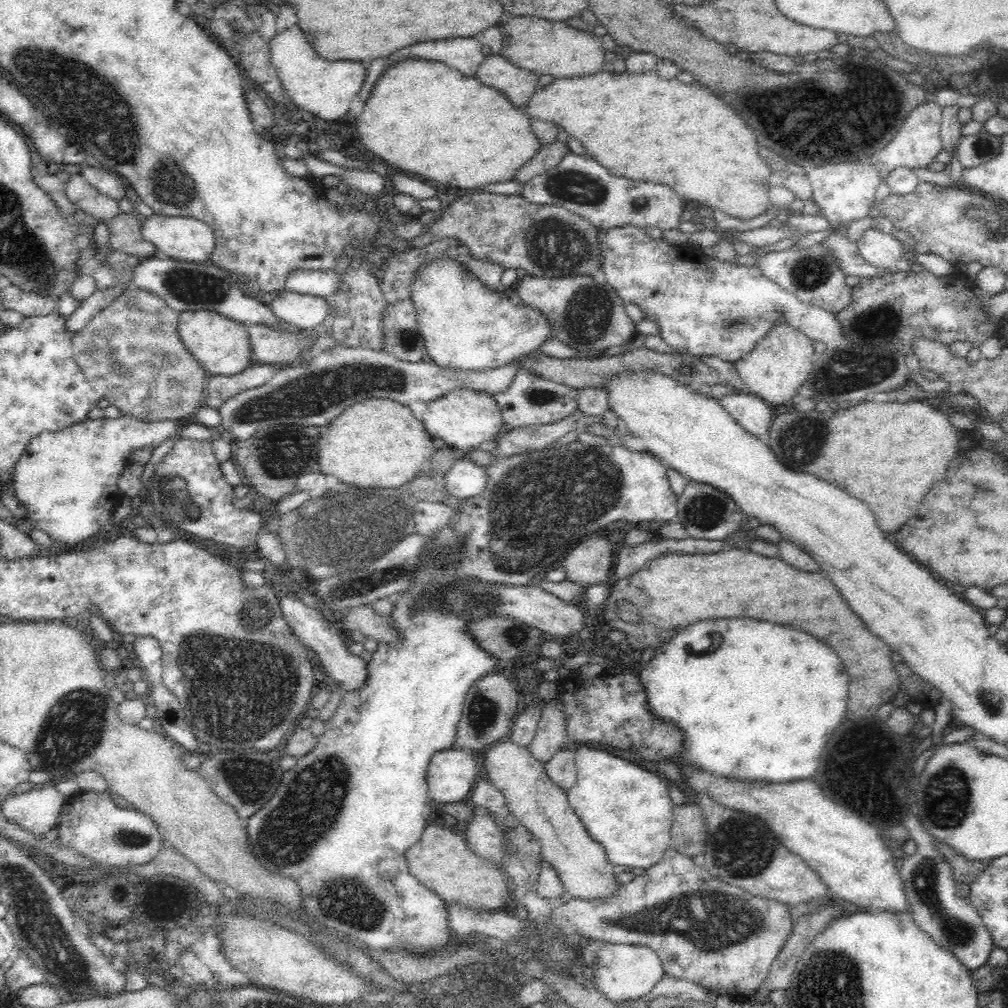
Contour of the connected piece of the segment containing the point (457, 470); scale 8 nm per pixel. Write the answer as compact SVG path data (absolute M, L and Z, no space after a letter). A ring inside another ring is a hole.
M468 457L458 460L446 474L446 486L451 496L464 499L482 494L488 480L490 477L486 473L486 468L478 466Z

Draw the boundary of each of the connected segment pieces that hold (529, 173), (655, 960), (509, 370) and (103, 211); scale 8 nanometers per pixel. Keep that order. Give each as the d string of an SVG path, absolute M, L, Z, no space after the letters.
M557 140L549 145L544 145L524 166L520 166L514 172L514 176L510 180L516 181L524 186L541 172L550 170L550 168L556 166L568 152L568 147Z
M591 938L577 939L580 942L580 956L584 964L592 970L592 979L589 985L614 1003L638 999L646 996L660 980L663 966L656 952L640 945L613 944L604 940Z
M337 345L326 352L316 350L315 357L309 363L284 364L284 368L280 369L277 375L272 377L272 380L269 380L266 384L239 392L239 395L227 399L217 409L221 417L221 424L218 430L221 435L229 437L231 441L240 442L252 439L252 436L258 430L273 425L302 425L320 429L325 428L332 420L340 416L346 408L370 398L394 400L408 408L413 402L431 403L442 398L442 396L446 396L448 392L461 388L484 391L494 395L496 392L508 388L508 384L512 382L518 369L522 368L523 362L538 359L542 355L537 348L500 368L482 372L452 371L452 369L438 367L432 361L429 363L423 361L406 362L386 351L375 351L370 348L346 348Z
M78 173L70 174L64 189L67 199L76 207L76 211L84 212L96 219L96 224L107 223L119 215L117 200L98 192Z

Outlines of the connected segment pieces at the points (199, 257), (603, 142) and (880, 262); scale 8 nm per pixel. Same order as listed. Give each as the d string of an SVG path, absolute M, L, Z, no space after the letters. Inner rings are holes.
M153 214L141 218L140 238L156 250L164 252L164 256L186 262L208 262L215 248L215 232L208 224L194 220L192 217L164 216Z
M607 68L606 70L595 72L591 75L554 79L542 88L536 89L532 96L530 96L530 100L519 109L529 118L536 118L544 122L552 123L557 127L564 128L570 138L573 137L578 140L578 142L581 142L590 156L598 161L600 165L604 166L609 173L612 172L614 176L624 176L629 179L632 178L632 180L666 184L666 186L670 186L676 194L680 195L682 198L688 199L689 202L694 201L697 205L704 205L704 207L711 208L719 212L719 214L726 214L726 216L737 217L742 220L748 220L763 214L766 209L771 207L766 185L762 185L760 182L762 182L762 180L770 181L771 179L775 179L775 172L773 168L770 168L770 166L758 156L758 144L756 144L754 132L742 122L742 118L738 118L738 114L736 114L730 106L726 106L722 100L718 100L710 90L706 92L704 86L690 88L690 86L678 82L678 80L660 80L655 71L648 72L648 74L628 74L626 72L618 74Z
M873 227L862 231L854 243L864 261L884 272L891 272L896 267L896 262L902 258L912 257L912 252L891 233L884 233Z

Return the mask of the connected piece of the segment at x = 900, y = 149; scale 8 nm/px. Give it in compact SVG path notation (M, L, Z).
M926 101L910 112L904 121L902 128L893 136L893 139L874 156L868 160L876 168L877 173L882 177L894 168L904 166L906 168L928 168L933 167L934 158L942 149L941 143L941 122L943 119L943 108L935 101Z

